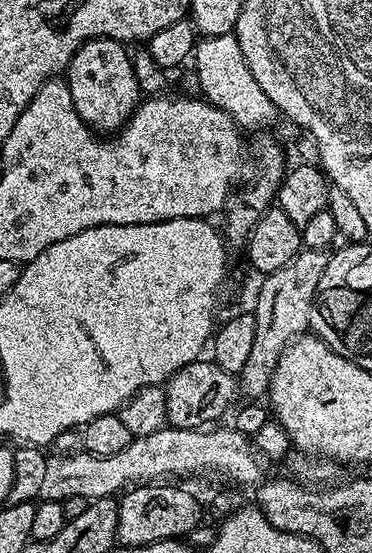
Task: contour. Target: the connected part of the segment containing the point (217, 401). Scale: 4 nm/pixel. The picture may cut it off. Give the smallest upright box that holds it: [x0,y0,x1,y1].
[164,358,241,429]

